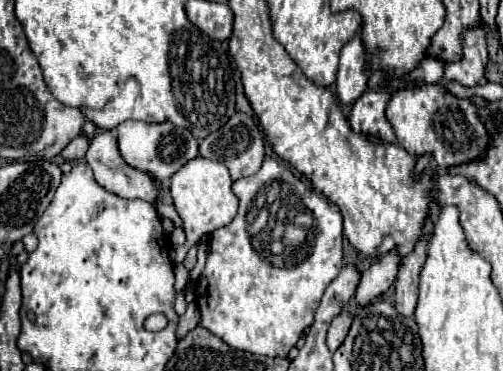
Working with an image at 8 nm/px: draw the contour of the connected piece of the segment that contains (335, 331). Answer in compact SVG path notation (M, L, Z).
M346 311L332 319L332 325L328 329L328 347L330 347L330 351L336 351L342 345L344 337L348 335L350 325L352 325L352 315L346 313Z

